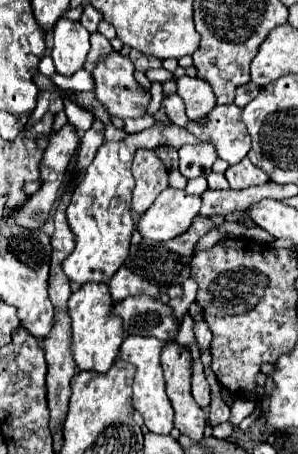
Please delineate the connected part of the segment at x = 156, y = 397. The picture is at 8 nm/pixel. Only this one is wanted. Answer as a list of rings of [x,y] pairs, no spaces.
[[[125,337],[121,349],[119,349],[119,357],[131,365],[135,365],[135,379],[133,379],[133,407],[143,415],[145,427],[153,433],[161,433],[167,435],[169,429],[173,427],[173,407],[169,403],[169,397],[165,393],[163,387],[163,371],[161,371],[161,349],[163,349],[163,341],[155,339],[155,337]]]

